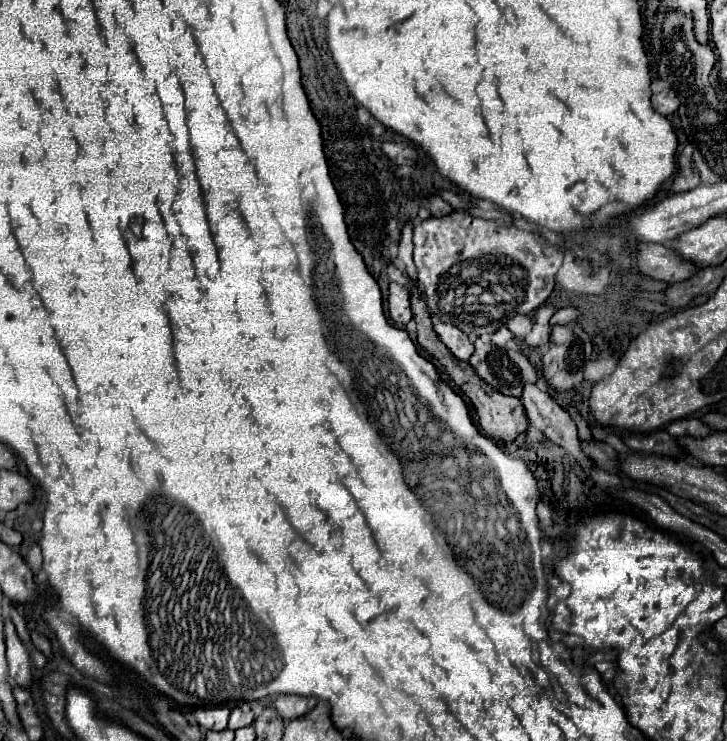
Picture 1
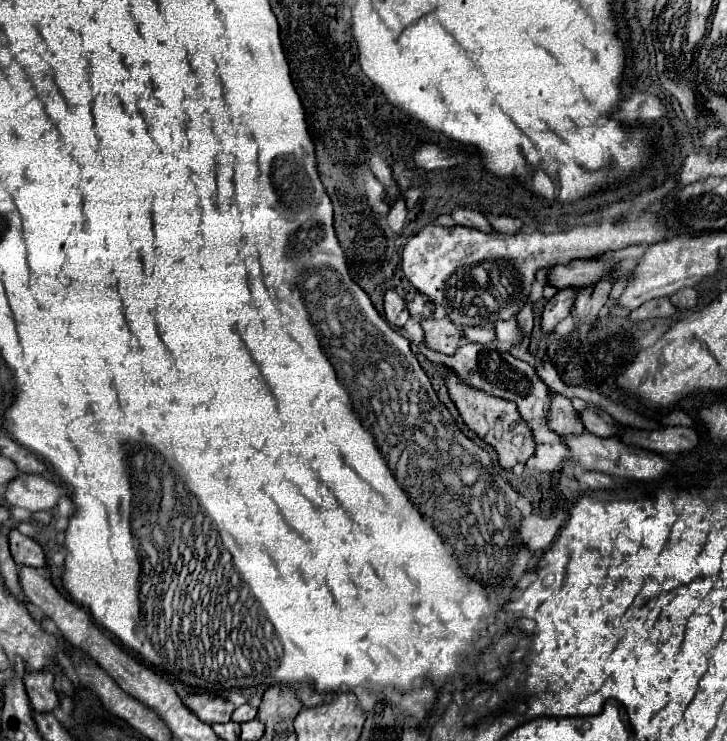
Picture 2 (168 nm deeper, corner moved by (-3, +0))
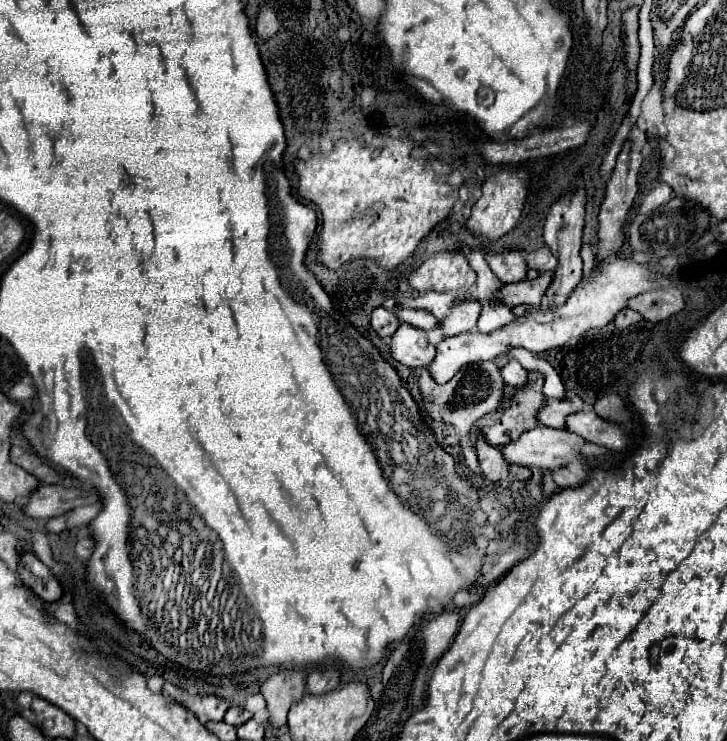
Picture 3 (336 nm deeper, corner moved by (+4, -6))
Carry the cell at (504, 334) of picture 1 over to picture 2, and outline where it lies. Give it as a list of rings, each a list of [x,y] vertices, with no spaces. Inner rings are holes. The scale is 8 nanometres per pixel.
[[[465,328],[463,336],[469,342],[479,342],[479,344],[495,342],[495,330],[487,330],[487,328]]]

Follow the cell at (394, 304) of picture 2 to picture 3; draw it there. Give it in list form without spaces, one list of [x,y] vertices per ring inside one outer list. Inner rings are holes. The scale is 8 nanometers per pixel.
[[[380,306],[380,308],[376,308],[376,310],[372,312],[372,322],[370,322],[370,326],[374,328],[374,332],[376,332],[380,338],[388,338],[388,336],[392,336],[392,334],[398,330],[400,322],[398,322],[398,318],[396,318],[394,312],[388,312],[388,310],[384,310],[384,308]]]

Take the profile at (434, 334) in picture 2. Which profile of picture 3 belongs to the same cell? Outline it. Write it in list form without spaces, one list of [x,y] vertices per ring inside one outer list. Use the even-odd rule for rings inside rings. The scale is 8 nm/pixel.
[[[400,324],[392,336],[390,354],[408,368],[424,368],[436,356],[436,348],[430,344],[424,330],[418,330],[410,324]]]

